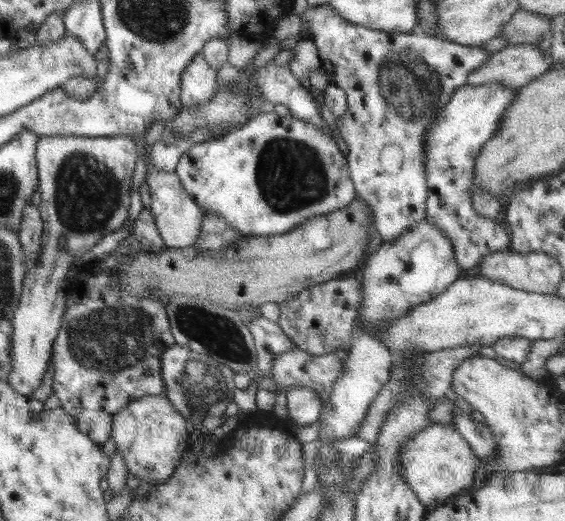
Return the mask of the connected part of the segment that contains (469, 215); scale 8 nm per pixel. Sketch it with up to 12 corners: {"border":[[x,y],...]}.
{"border":[[518,89],[454,90],[425,135],[425,217],[470,270],[510,248],[473,165]]}

